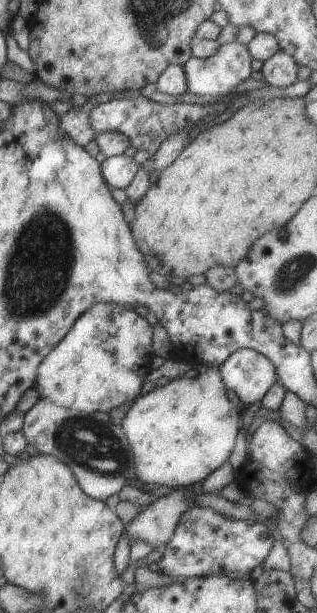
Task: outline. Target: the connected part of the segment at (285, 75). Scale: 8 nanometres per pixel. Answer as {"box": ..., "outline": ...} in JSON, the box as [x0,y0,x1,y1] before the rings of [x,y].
{"box":[261,49,298,88],"outline":[[[280,49],[265,59],[261,67],[262,79],[272,87],[285,88],[294,84],[297,81],[296,71],[298,71],[296,62]]]}

